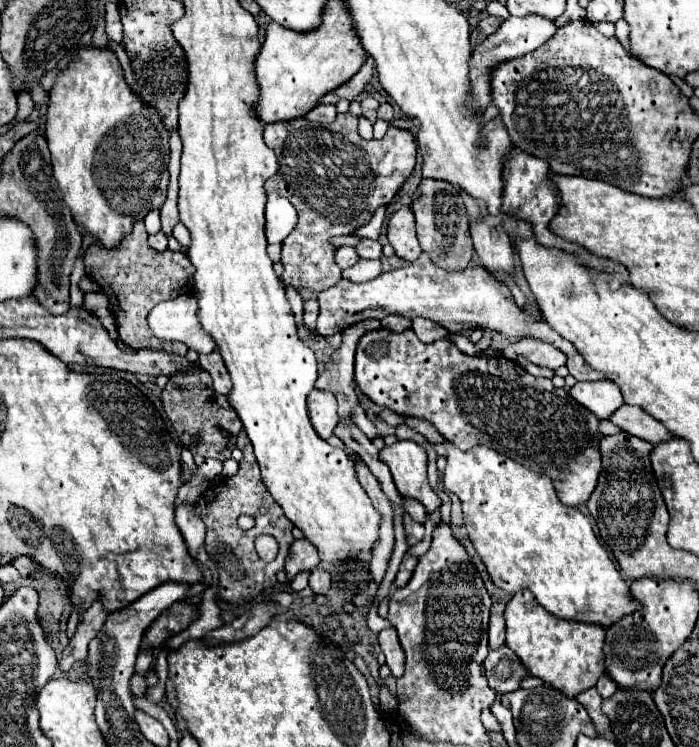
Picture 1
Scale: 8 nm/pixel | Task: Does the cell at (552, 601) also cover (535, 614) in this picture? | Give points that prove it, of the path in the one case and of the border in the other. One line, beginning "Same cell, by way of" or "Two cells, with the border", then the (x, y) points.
Two cells, with the border (509, 596), (513, 596), (517, 591), (527, 588), (549, 613), (553, 613), (553, 615), (561, 619), (594, 623), (606, 628)

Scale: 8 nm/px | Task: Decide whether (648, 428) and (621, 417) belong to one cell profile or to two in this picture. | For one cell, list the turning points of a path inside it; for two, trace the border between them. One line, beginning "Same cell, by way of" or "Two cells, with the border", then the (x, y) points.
Same cell, by way of (626, 424)

